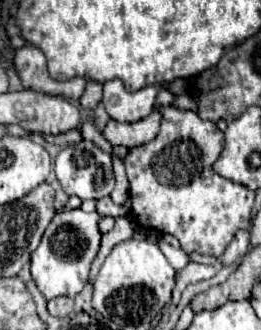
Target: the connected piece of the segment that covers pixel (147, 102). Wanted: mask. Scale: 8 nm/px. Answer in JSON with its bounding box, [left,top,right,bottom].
[103,80,159,122]

